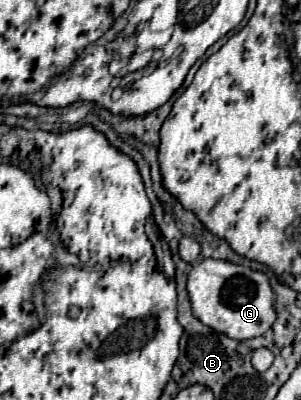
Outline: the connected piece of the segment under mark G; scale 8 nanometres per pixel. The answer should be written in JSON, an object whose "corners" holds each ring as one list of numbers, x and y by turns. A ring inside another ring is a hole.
{"corners":[[200,259,188,275,192,313,208,327,232,339,246,341,264,335,276,321,274,291,264,273,220,259]]}

